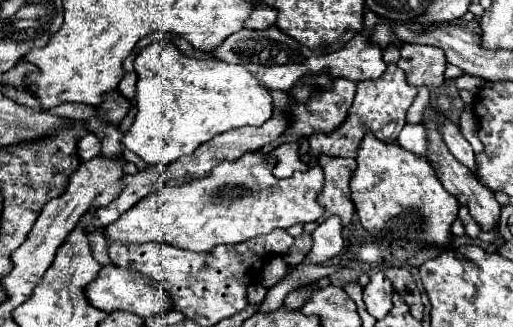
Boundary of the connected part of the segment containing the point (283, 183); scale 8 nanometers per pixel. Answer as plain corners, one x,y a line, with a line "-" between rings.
252,152
236,160
236,172
230,172
228,162
218,164
214,172
206,178
192,180
188,184
166,184
166,188
154,196
148,196
146,200
138,202
130,212
122,214
114,224
106,226
104,234
108,244
112,242
126,242
126,244
144,244
144,242
158,242
158,244
170,244
176,248
192,250
192,252
208,252
218,244
240,244
250,238
270,234
274,228
290,228
294,224
306,224
316,222
322,218
322,206
316,202
318,194
324,186
324,176
319,162
310,157
306,172
294,172
292,178
276,178
272,176
274,160
264,158
262,152

